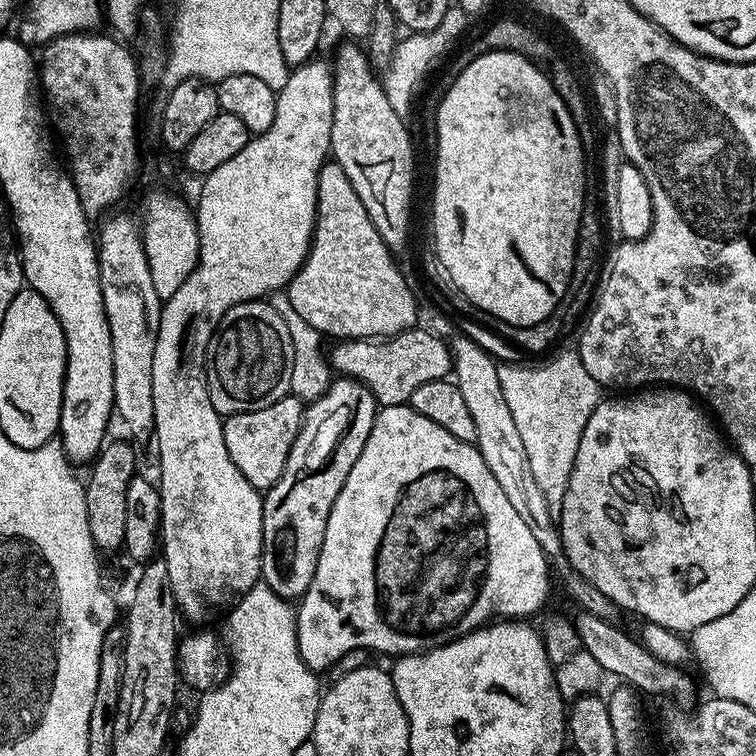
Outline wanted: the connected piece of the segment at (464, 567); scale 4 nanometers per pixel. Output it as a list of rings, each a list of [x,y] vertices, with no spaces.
[[[408,404],[381,407],[370,430],[370,438],[366,438],[366,446],[362,446],[362,454],[358,454],[358,462],[354,462],[354,470],[350,470],[338,498],[334,498],[314,578],[296,608],[296,637],[300,657],[313,672],[323,674],[351,648],[369,648],[372,652],[385,652],[391,658],[399,658],[413,652],[441,648],[451,640],[462,638],[497,618],[532,618],[528,616],[534,615],[548,600],[548,572],[550,576],[550,561],[542,546],[538,546],[534,534],[530,534],[530,526],[522,522],[518,510],[514,510],[510,498],[506,498],[506,493],[502,486],[498,486],[494,474],[490,474],[490,466],[486,466],[475,444],[467,444],[454,438],[450,430],[442,430],[438,422],[422,418],[422,414],[418,414]]]

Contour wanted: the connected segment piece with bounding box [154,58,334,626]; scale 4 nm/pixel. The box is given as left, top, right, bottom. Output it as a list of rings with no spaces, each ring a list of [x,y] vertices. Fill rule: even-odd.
[[[313,58],[307,64],[293,67],[288,73],[286,86],[282,86],[276,93],[276,109],[274,110],[274,122],[270,122],[270,130],[253,135],[248,144],[230,162],[222,162],[218,170],[203,177],[200,188],[200,205],[195,205],[194,215],[198,234],[200,235],[200,261],[196,263],[195,270],[174,290],[169,300],[163,301],[160,309],[160,329],[158,330],[158,342],[154,346],[154,445],[160,451],[160,540],[162,541],[162,559],[166,562],[166,570],[170,574],[170,586],[174,590],[176,607],[179,615],[184,616],[192,623],[192,626],[204,626],[207,620],[212,620],[220,611],[231,609],[237,600],[242,599],[251,588],[261,579],[260,574],[260,549],[264,547],[264,501],[261,489],[250,486],[242,470],[230,462],[230,453],[226,451],[226,438],[224,437],[224,422],[220,413],[214,410],[214,406],[208,397],[208,378],[206,375],[206,357],[208,343],[212,337],[212,329],[217,322],[234,306],[244,304],[248,300],[258,300],[267,297],[267,292],[276,292],[283,289],[290,281],[292,275],[304,265],[308,257],[308,250],[312,247],[312,230],[316,227],[316,195],[318,194],[318,178],[320,167],[325,164],[330,156],[330,126],[334,118],[334,86],[332,85],[332,69],[329,61]]]

